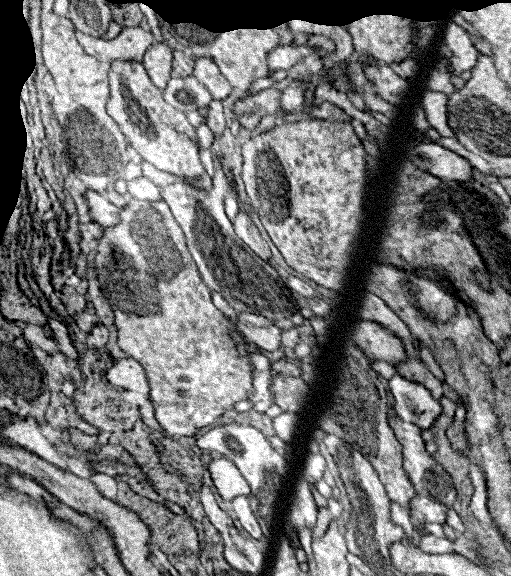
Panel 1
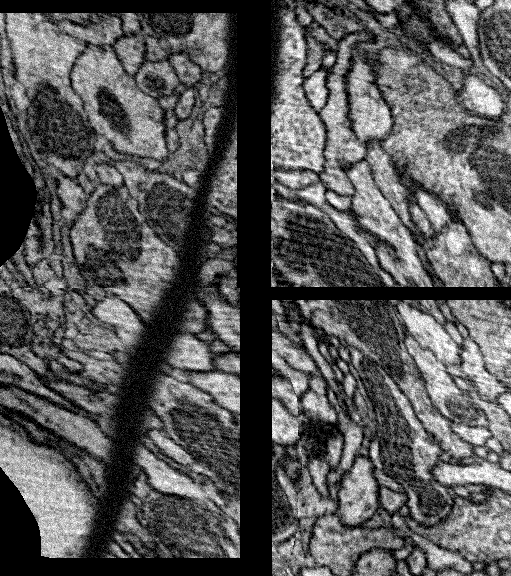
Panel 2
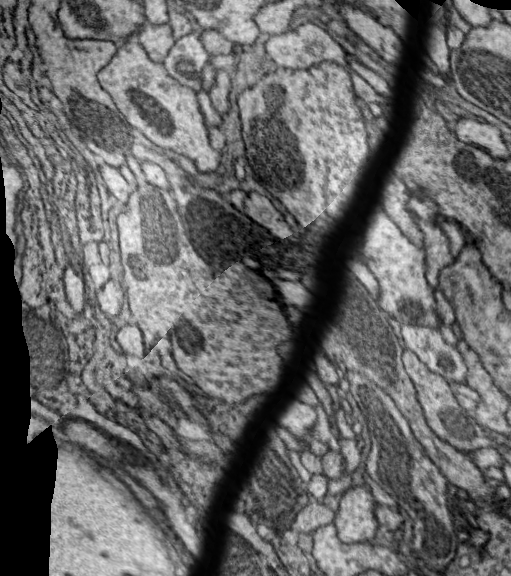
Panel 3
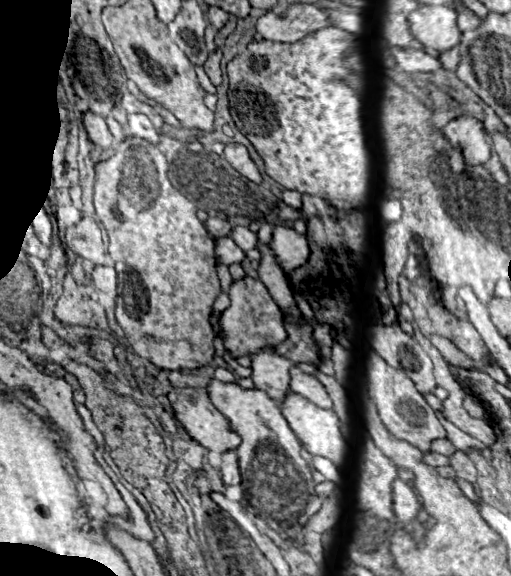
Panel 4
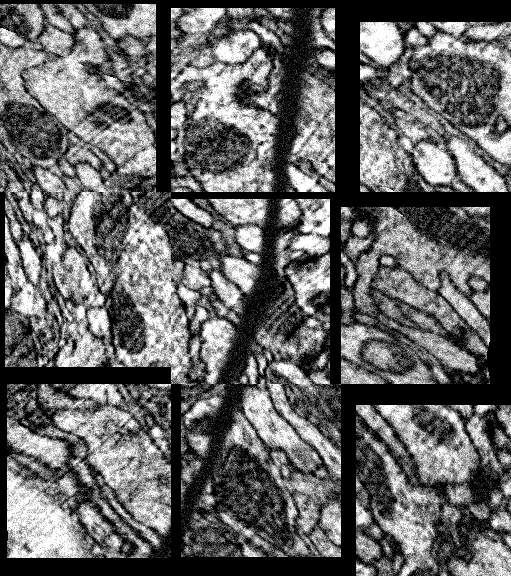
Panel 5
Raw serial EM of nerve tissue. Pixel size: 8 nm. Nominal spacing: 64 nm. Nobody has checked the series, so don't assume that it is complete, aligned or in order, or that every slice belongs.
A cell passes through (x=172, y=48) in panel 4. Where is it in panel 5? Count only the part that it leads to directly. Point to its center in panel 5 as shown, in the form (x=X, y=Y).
(x=93, y=113)

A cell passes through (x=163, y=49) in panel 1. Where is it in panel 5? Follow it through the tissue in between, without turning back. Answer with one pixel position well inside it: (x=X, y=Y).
(x=58, y=43)

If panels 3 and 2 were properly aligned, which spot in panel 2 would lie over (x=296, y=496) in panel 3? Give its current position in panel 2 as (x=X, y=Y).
(x=290, y=522)

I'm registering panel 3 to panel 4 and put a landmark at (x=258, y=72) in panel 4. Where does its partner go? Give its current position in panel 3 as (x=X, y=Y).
(x=274, y=102)

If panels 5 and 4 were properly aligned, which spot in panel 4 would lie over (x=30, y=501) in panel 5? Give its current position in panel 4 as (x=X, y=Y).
(x=31, y=440)

